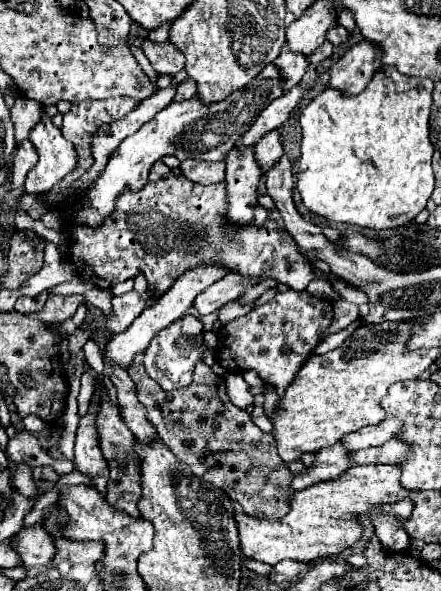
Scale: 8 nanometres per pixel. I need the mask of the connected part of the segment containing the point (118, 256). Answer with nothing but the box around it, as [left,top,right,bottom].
[52,160,316,296]

